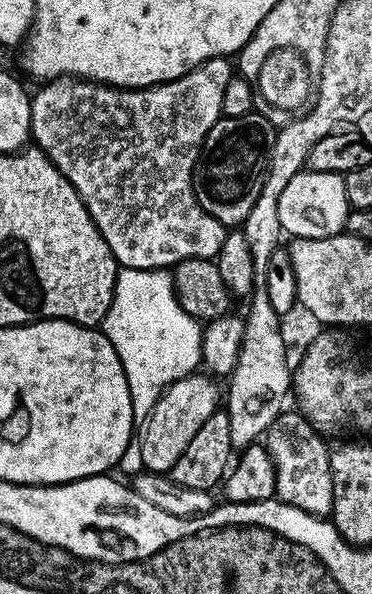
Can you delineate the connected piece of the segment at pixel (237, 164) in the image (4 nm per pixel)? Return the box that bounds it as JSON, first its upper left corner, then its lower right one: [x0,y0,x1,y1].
[194,112,276,228]

